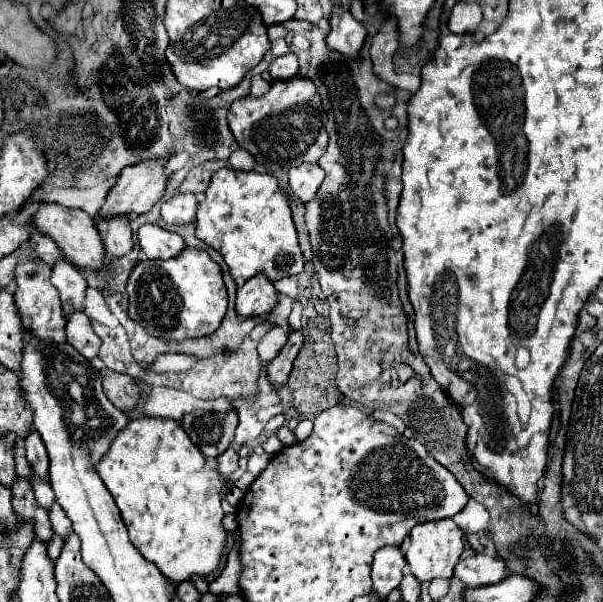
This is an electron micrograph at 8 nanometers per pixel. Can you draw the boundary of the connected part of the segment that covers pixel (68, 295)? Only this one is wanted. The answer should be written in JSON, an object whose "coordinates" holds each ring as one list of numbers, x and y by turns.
{"coordinates":[[60,261,52,267,52,285,60,293,62,311,66,319,76,311,84,311,86,279,70,261]]}

